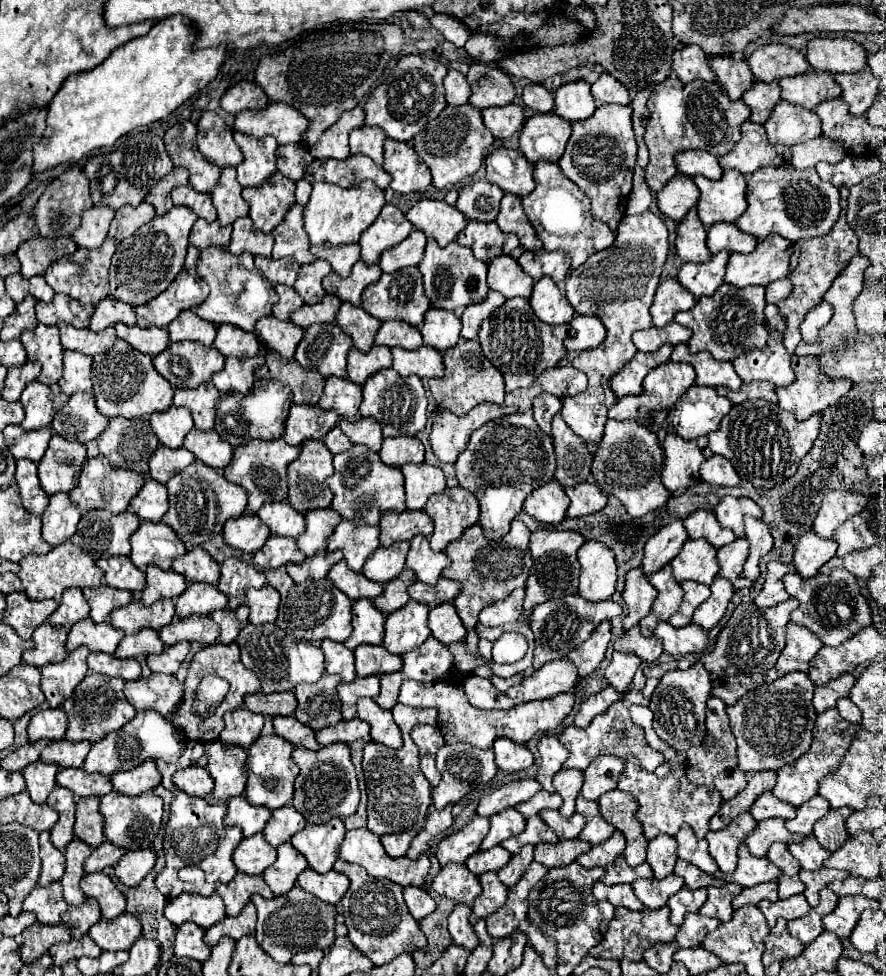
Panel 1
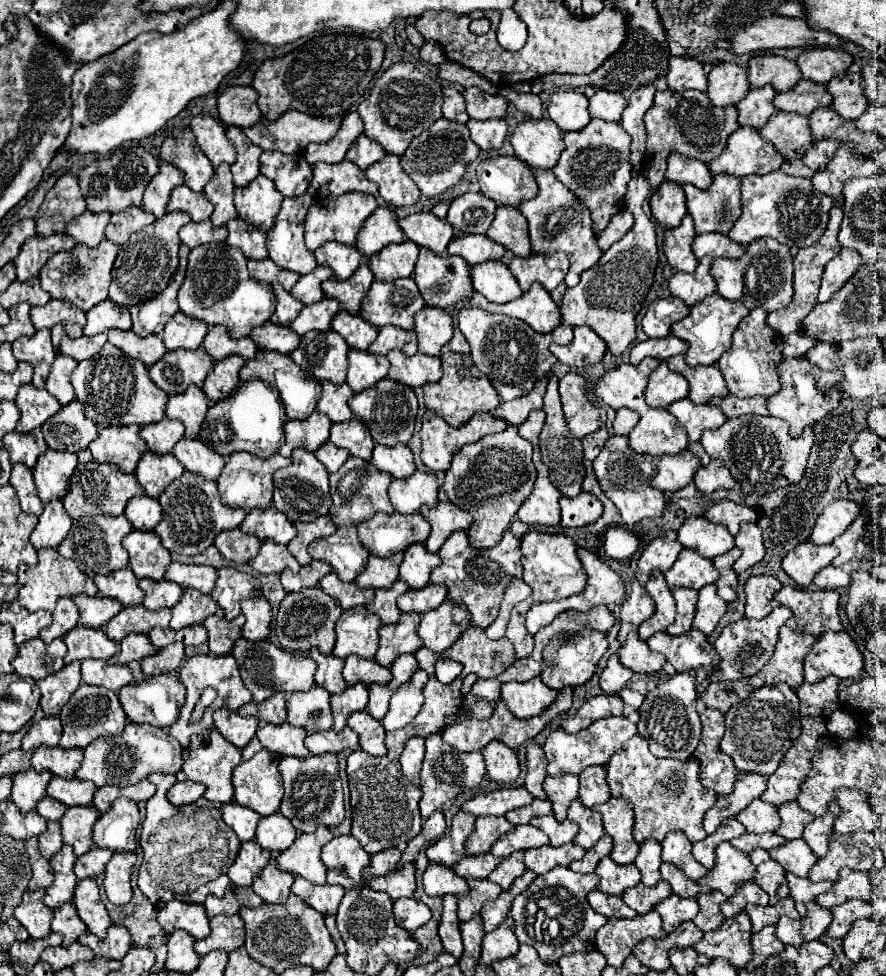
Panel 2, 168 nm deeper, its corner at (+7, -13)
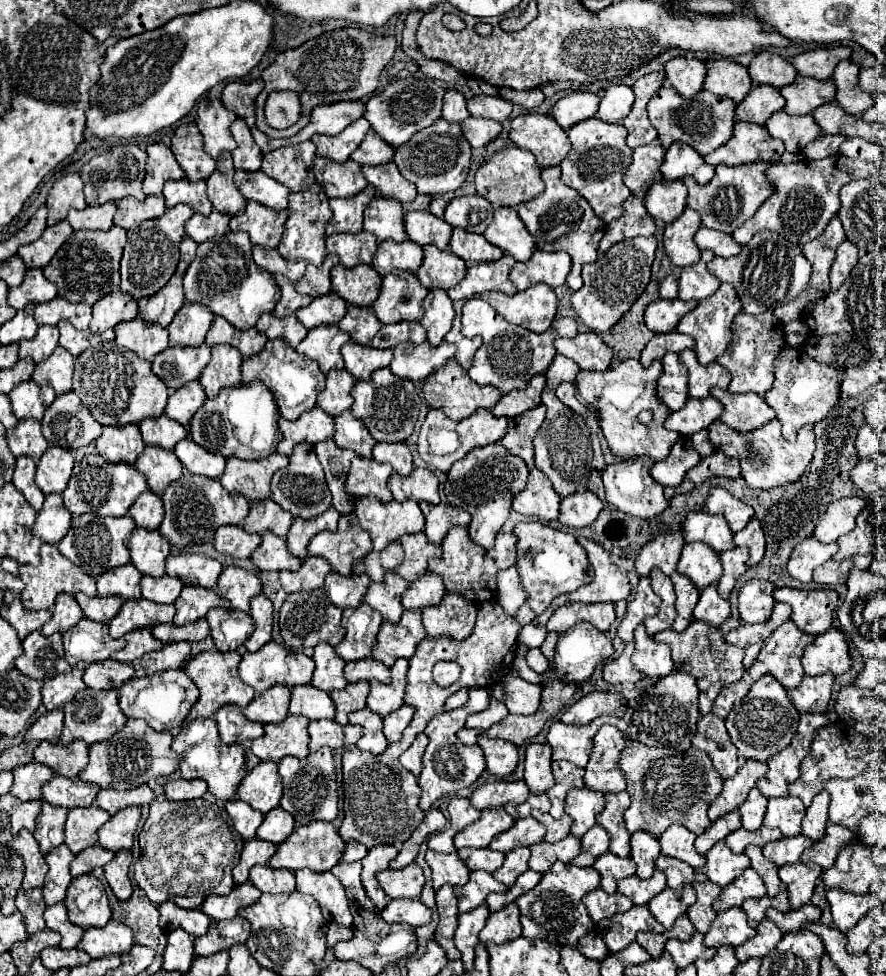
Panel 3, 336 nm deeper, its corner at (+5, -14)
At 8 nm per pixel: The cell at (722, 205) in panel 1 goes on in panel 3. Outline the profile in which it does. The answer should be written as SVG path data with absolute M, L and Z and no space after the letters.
M752 162L742 166L716 166L716 176L710 180L710 184L696 184L692 176L684 178L684 184L688 186L688 206L694 208L702 216L702 226L720 230L726 234L732 234L738 226L742 226L748 218L754 216L754 212L762 206L762 202L772 194L772 184L766 178L766 170L770 168L770 162Z

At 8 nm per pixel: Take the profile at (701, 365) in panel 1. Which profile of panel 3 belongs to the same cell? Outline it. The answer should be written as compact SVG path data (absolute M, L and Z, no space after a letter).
M682 350L680 362L688 370L688 390L692 398L706 398L710 394L710 388L728 388L730 384L730 372L724 366L720 366L718 362L702 366L694 350Z

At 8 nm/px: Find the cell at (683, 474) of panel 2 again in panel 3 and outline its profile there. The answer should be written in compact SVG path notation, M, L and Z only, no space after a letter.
M680 436L678 442L672 446L668 458L662 462L656 462L650 468L650 474L662 486L674 488L686 478L686 472L698 462L700 462L700 454L694 450L690 436Z

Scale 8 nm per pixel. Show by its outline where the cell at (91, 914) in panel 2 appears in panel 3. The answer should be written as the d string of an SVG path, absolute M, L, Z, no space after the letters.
M92 874L72 878L66 890L66 908L72 924L80 928L104 926L110 922L110 906L104 892L104 884Z

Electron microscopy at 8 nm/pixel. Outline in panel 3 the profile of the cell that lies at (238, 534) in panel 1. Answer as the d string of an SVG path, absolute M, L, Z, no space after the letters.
M222 526L214 534L214 548L234 558L250 558L258 544L260 534L248 534L242 530L242 526Z

